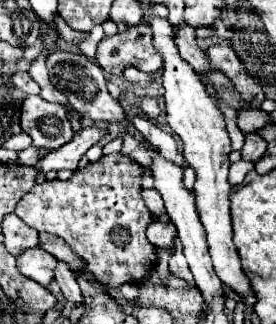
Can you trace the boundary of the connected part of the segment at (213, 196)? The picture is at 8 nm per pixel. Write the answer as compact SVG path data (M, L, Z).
M151 18L149 26L153 28L153 42L157 52L163 56L163 88L165 88L165 106L167 106L167 124L171 130L183 140L183 156L187 164L195 170L195 204L199 212L199 220L207 234L207 246L213 260L213 268L221 282L241 296L245 308L251 308L257 298L253 296L253 288L249 278L241 268L241 260L237 248L233 244L231 232L231 216L229 216L229 192L231 186L227 182L229 172L229 152L231 140L225 128L225 120L215 100L209 98L205 86L201 84L195 70L179 56L179 50L173 42L173 24L165 18Z

